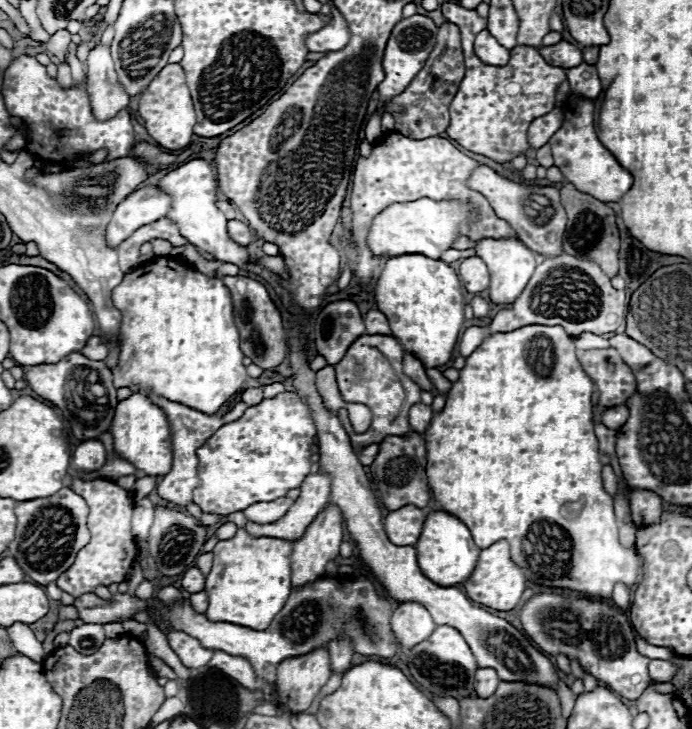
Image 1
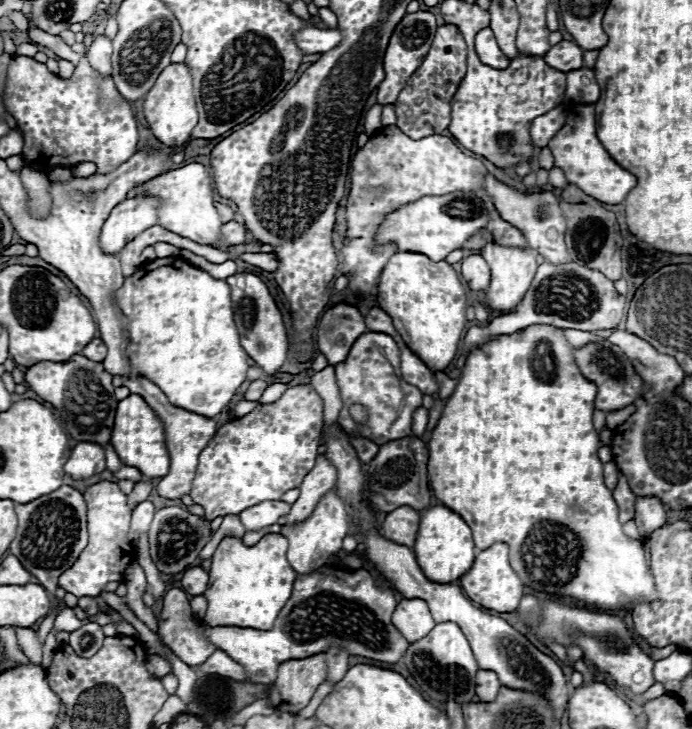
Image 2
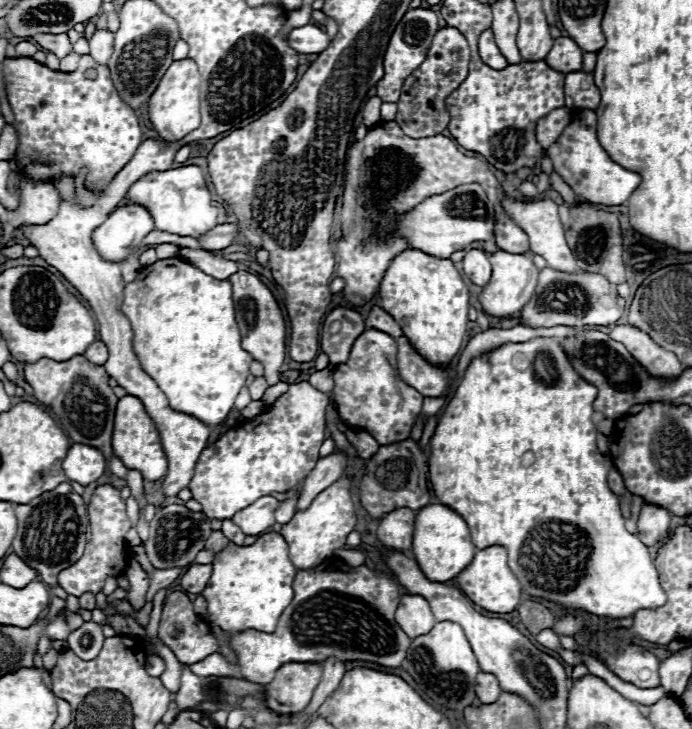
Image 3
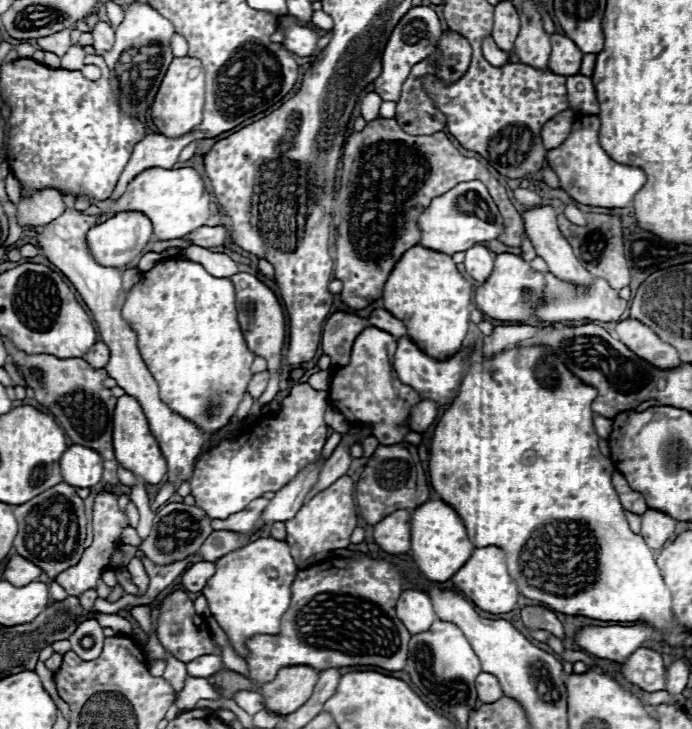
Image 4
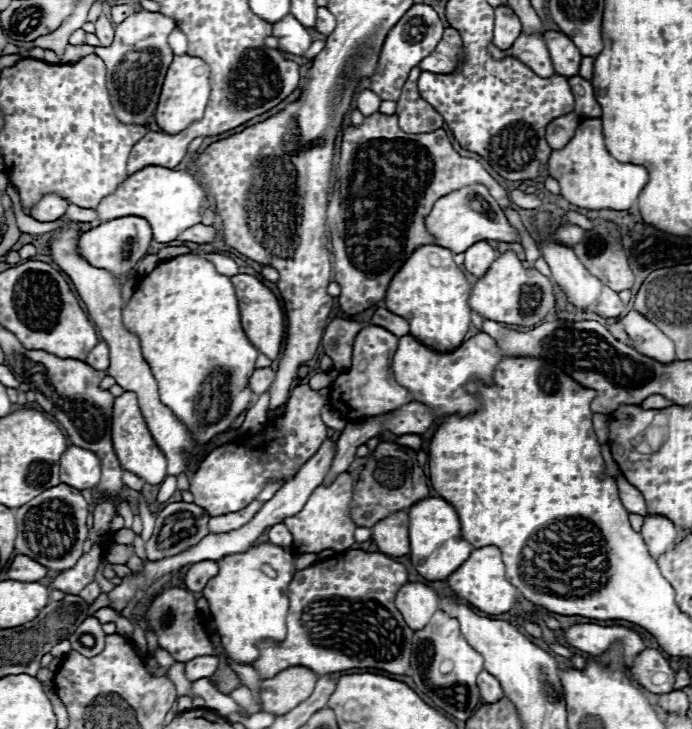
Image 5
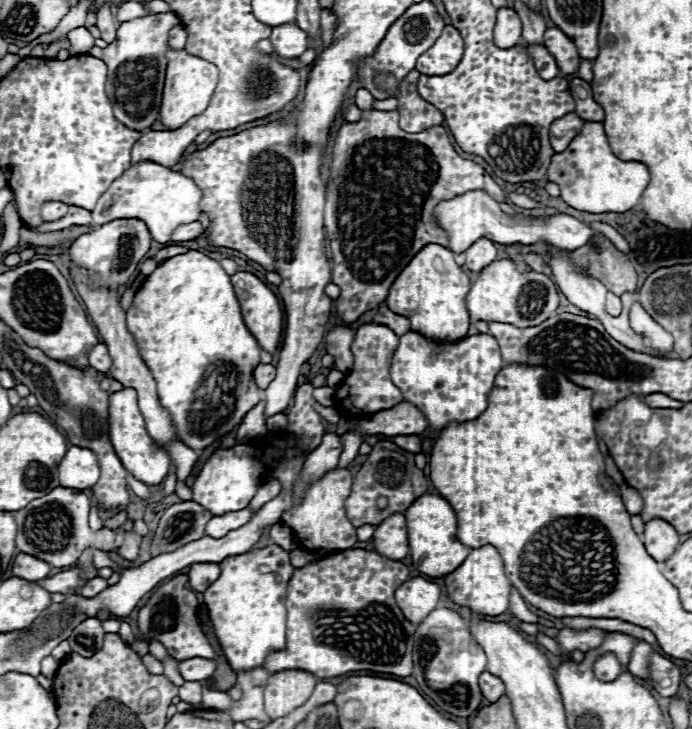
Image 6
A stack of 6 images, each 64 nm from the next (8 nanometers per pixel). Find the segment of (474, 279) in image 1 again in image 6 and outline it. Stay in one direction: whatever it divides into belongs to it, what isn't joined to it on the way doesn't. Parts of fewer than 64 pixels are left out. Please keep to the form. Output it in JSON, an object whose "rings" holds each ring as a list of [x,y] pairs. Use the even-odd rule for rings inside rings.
{"rings":[[[480,238],[466,250],[466,268],[472,272],[482,272],[494,260],[496,260],[496,248],[494,242],[488,238]]]}

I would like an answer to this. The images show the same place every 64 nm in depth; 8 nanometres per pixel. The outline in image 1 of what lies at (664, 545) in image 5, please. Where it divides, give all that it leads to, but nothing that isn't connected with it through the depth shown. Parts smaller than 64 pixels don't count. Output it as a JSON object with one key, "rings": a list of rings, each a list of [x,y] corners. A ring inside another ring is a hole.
{"rings":[[[630,490],[632,520],[636,526],[656,524],[662,516],[662,500],[650,490]]]}

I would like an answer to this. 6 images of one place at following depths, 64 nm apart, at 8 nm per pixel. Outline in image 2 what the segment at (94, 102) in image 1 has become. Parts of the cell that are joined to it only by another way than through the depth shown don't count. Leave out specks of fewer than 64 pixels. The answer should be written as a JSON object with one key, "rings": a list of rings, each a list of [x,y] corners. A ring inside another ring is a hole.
{"rings":[[[98,36],[98,38],[94,38],[90,50],[86,52],[86,58],[88,58],[90,66],[92,66],[100,76],[112,76],[110,54],[112,54],[112,42],[110,42],[106,36]]]}

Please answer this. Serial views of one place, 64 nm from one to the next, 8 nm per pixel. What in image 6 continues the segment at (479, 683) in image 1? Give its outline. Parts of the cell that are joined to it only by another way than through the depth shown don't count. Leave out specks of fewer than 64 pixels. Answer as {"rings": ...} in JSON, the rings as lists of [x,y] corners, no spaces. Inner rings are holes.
{"rings":[[[482,672],[478,682],[480,682],[482,696],[484,696],[488,702],[496,702],[500,696],[504,696],[504,684],[502,684],[502,680],[496,678],[494,674]]]}

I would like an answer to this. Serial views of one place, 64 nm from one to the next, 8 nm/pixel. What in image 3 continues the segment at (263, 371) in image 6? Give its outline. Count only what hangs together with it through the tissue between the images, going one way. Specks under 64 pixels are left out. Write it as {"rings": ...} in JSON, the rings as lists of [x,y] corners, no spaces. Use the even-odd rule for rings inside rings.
{"rings":[[[258,376],[250,386],[248,386],[248,390],[250,390],[250,396],[252,396],[252,400],[260,400],[262,396],[264,396],[264,392],[266,392],[266,388],[268,388],[268,384],[266,384],[266,380],[264,380],[264,376]]]}

